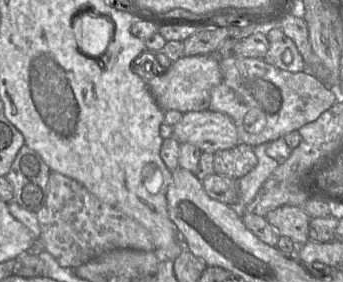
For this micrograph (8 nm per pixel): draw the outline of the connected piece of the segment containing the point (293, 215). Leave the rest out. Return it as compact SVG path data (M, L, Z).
M283 205L265 218L279 236L289 237L297 246L309 241L310 217L302 207Z

